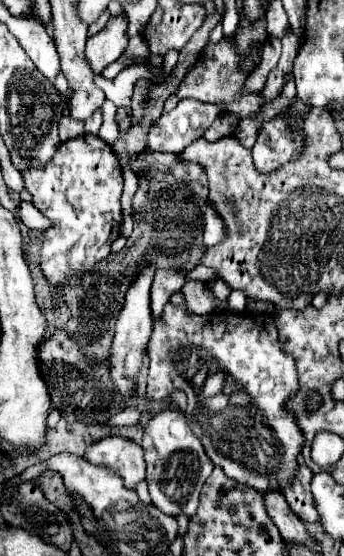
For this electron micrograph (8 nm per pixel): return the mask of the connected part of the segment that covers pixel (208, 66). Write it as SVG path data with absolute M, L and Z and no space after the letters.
M234 37L232 39L222 39L220 43L210 43L204 49L204 53L200 55L194 69L190 73L186 73L186 77L182 79L177 94L167 99L163 107L163 113L168 113L174 109L180 99L194 98L198 101L204 101L204 103L218 103L226 113L234 113L240 119L252 117L268 101L262 99L260 93L242 95L242 85L248 77L248 71L250 71L250 65L246 65L246 67L242 67L242 71L238 71L238 55L234 55Z

